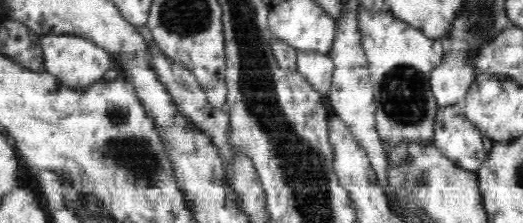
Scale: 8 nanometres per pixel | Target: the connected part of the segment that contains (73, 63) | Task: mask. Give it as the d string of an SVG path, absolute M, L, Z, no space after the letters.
M50 33L41 36L41 48L44 58L44 70L56 76L60 83L84 90L93 83L104 80L104 73L115 67L114 61L108 56L108 52L98 47L93 41L75 34Z

